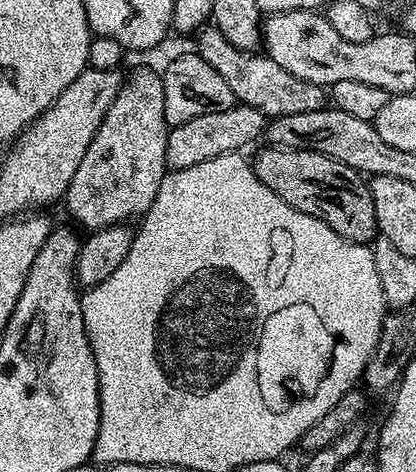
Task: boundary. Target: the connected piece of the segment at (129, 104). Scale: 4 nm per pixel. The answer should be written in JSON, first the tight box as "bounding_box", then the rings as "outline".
{"bounding_box":[64,66,168,231],"outline":[[[146,66],[130,75],[127,73],[116,100],[112,100],[112,108],[108,108],[96,136],[92,136],[92,144],[88,144],[88,152],[84,152],[84,160],[80,160],[80,168],[76,168],[76,176],[72,176],[64,195],[67,212],[83,226],[83,231],[129,223],[129,218],[141,219],[148,208],[152,208],[152,200],[156,200],[156,192],[160,192],[160,184],[168,173],[164,156],[167,129],[161,73]]]}

